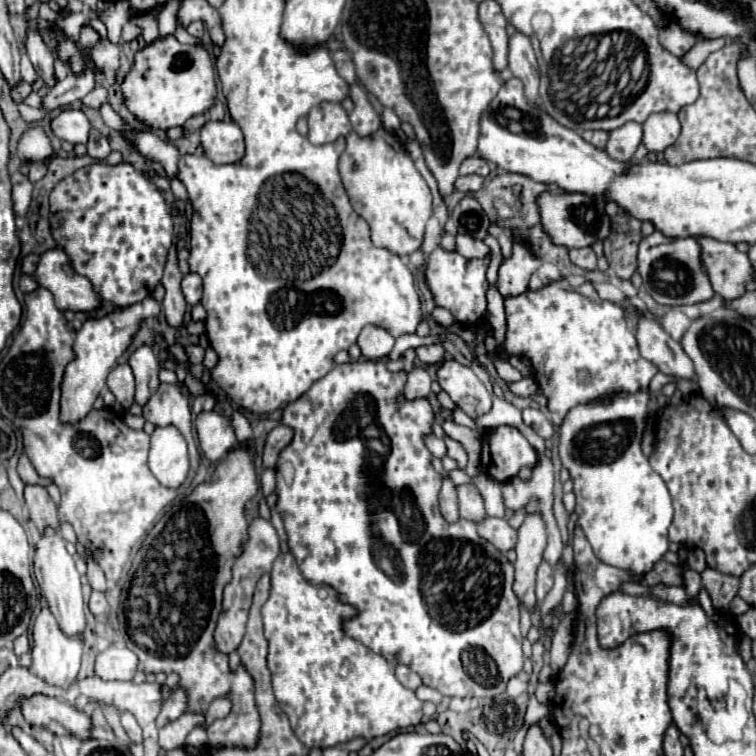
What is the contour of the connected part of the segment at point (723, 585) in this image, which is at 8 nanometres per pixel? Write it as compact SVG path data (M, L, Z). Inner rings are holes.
M705 569L701 573L703 587L707 589L709 597L713 599L715 609L729 609L729 603L739 591L739 579L731 575L723 575L715 569Z

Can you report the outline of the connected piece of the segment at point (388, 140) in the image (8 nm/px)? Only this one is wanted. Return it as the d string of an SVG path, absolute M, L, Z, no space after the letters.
M383 129L367 139L351 131L347 135L347 149L341 155L339 171L353 209L371 227L373 243L395 255L415 253L423 243L425 225L433 213L433 197L401 141Z

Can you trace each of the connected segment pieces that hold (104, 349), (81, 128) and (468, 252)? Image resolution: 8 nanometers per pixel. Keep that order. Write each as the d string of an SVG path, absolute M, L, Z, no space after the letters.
M149 295L141 303L135 303L125 309L117 309L103 317L89 317L83 323L83 327L75 335L75 345L73 345L77 357L67 363L61 383L61 421L75 423L93 409L93 401L99 397L101 389L105 387L109 371L115 367L117 359L127 351L141 323L149 317L157 317L159 311L161 305Z
M63 109L53 121L51 121L51 131L63 139L63 141L69 141L73 145L77 143L87 143L87 137L89 137L89 129L91 129L91 123L89 119L85 117L83 111L79 109Z
M457 235L457 253L461 253L467 259L483 259L489 255L489 247L471 235Z

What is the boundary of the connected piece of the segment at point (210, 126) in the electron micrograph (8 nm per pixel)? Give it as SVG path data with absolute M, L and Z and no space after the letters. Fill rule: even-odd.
M207 121L201 127L201 147L213 163L237 163L245 155L243 133L235 121Z

